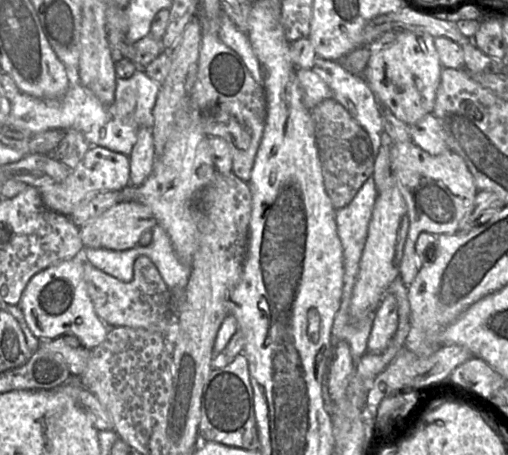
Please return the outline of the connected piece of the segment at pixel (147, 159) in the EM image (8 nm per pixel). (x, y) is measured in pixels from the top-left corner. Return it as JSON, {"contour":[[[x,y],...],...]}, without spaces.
{"contour":[[[141,127],[130,160],[130,185],[139,187],[150,175],[154,161],[154,141],[152,128]]]}

